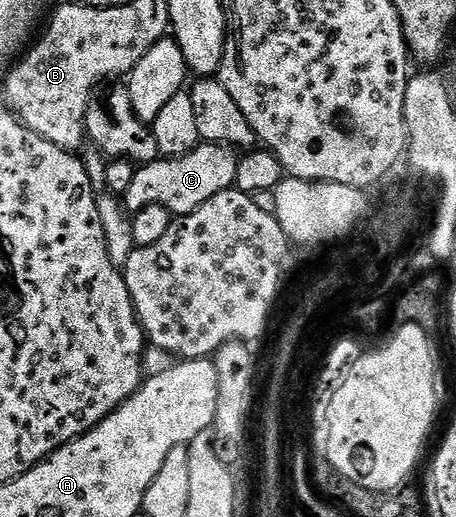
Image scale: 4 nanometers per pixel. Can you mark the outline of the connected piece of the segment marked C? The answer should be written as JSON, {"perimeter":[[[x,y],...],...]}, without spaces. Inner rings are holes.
{"perimeter":[[[199,143],[186,156],[159,158],[151,164],[141,165],[132,178],[132,186],[124,194],[124,204],[131,213],[144,210],[144,206],[164,206],[175,217],[192,214],[208,198],[235,187],[239,153],[224,144]]]}

